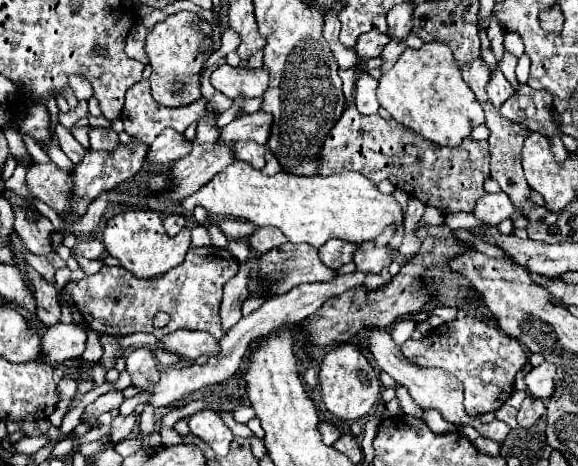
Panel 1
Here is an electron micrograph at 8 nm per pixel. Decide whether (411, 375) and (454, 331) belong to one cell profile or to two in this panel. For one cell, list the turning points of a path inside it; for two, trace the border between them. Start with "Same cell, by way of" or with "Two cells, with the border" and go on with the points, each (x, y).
Two cells, with the border (400, 346), (400, 351), (404, 354), (404, 357), (417, 366), (445, 369), (445, 372), (456, 376), (456, 379), (459, 379), (461, 382)

